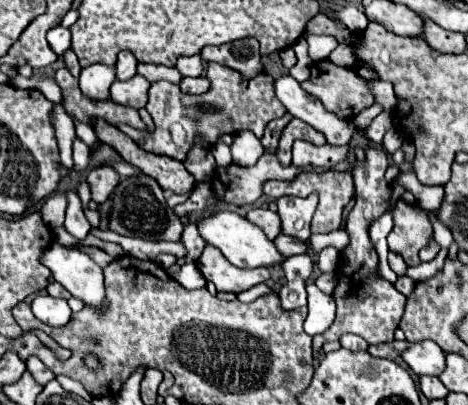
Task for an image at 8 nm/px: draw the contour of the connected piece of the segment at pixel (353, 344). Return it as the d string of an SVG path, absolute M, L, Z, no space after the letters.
M346 334L346 336L340 336L340 344L342 344L342 348L352 350L352 352L368 350L368 342L366 342L362 336L356 336L356 334Z

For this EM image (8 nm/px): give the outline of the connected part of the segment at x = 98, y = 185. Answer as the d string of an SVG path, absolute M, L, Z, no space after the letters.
M98 166L98 168L92 168L92 172L88 172L88 184L90 184L90 190L92 190L92 200L94 202L104 202L110 194L112 194L112 188L118 184L118 174L108 166Z

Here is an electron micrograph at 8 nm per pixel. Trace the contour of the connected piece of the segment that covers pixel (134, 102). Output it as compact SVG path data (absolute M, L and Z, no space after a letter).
M134 76L126 82L116 80L110 88L110 100L114 100L116 104L122 106L130 106L130 108L144 108L148 102L148 90L150 90L150 82L142 76Z

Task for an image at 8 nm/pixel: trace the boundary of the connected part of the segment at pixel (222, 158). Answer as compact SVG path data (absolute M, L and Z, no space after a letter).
M216 142L212 148L210 148L212 156L216 158L216 164L218 166L226 166L226 164L232 164L232 156L230 156L230 148L222 142Z

